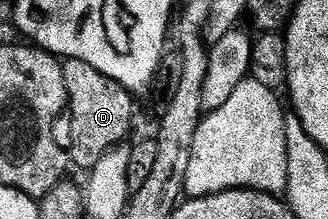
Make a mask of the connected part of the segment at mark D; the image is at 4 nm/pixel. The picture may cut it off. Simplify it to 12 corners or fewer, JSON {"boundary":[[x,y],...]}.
{"boundary":[[81,59],[62,62],[69,161],[90,171],[131,133],[136,98]]}

